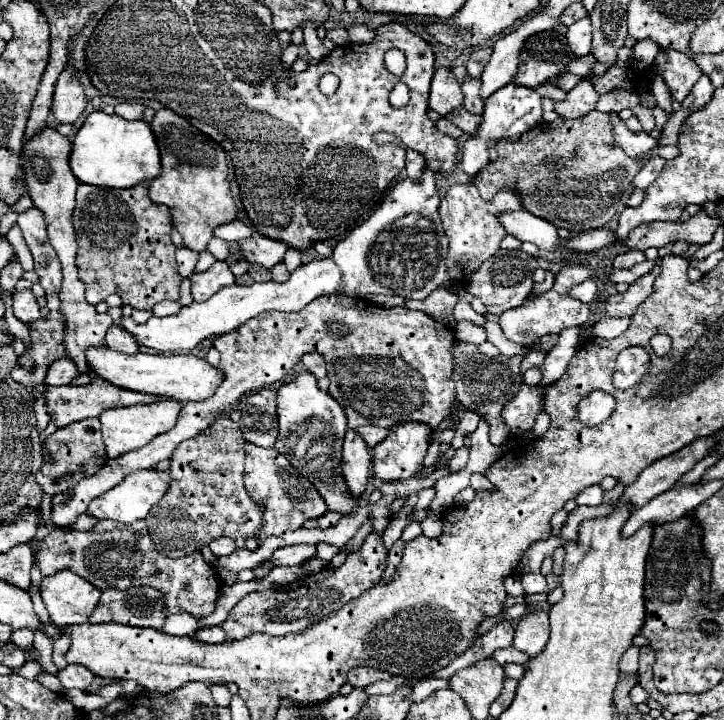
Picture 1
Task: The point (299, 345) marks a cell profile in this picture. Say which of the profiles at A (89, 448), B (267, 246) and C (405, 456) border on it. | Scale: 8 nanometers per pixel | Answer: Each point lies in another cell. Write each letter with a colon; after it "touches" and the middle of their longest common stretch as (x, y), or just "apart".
A: touches (82, 478)
B: apart
C: touches (411, 421)

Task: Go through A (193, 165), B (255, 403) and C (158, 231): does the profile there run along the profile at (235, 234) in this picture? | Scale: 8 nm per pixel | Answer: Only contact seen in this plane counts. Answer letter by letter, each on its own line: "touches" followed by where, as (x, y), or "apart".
A: touches (220, 224)
B: apart
C: apart

